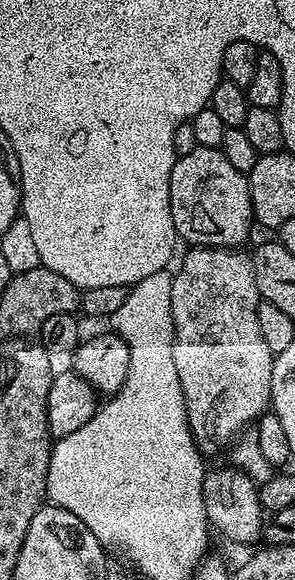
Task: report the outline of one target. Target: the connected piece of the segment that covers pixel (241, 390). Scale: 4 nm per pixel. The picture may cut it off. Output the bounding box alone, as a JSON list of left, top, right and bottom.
[172,246,273,457]

